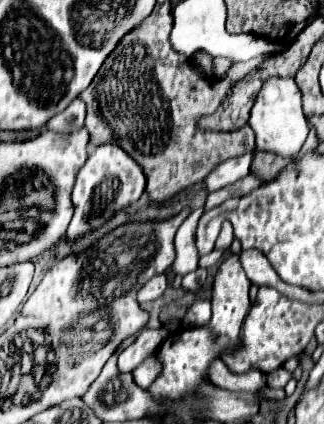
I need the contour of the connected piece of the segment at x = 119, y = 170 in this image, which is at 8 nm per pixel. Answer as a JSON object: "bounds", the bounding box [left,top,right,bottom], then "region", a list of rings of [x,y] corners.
{"bounds":[67,144,145,240],"region":[[[101,144],[95,148],[95,152],[87,158],[83,168],[77,174],[77,182],[73,188],[73,204],[75,214],[67,230],[67,238],[73,240],[91,228],[97,228],[105,224],[113,212],[133,204],[139,200],[139,196],[145,190],[145,174],[143,168],[127,154],[123,148],[115,144]]]}

